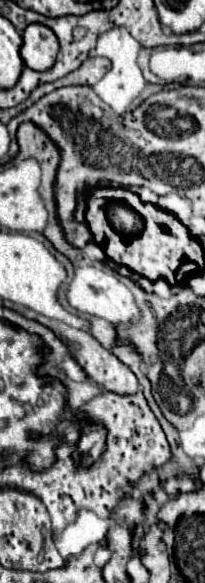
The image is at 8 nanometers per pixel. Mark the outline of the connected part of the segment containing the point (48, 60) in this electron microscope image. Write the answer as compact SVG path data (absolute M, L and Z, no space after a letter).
M37 22L25 28L23 46L21 46L21 58L25 66L39 72L49 70L55 64L57 52L59 52L59 42L51 28Z

